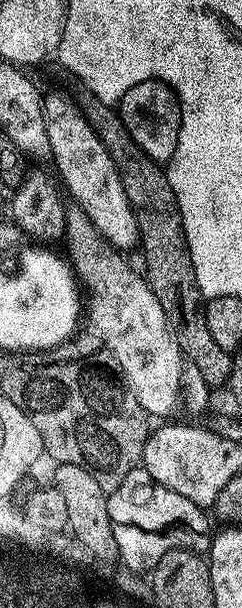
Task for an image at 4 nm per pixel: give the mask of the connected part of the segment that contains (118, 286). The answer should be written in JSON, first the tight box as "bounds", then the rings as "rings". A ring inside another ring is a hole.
{"bounds":[67,211,183,418],"rings":[[[77,211],[74,212],[74,214],[74,217],[72,214],[72,216],[70,216],[67,221],[67,237],[70,237],[70,239],[73,240],[79,248],[81,248],[81,269],[79,265],[79,273],[83,278],[83,281],[83,276],[85,276],[85,281],[87,284],[89,284],[90,291],[93,292],[90,297],[87,297],[87,317],[90,317],[90,319],[93,320],[94,327],[97,328],[99,332],[101,332],[101,337],[103,340],[105,340],[104,348],[108,350],[108,352],[112,353],[115,360],[119,363],[119,367],[125,376],[125,385],[131,391],[131,395],[135,395],[135,399],[139,399],[139,407],[143,407],[146,413],[149,414],[150,418],[172,418],[169,416],[171,416],[172,413],[176,411],[177,404],[180,406],[183,401],[183,394],[181,391],[181,367],[183,364],[183,354],[181,348],[179,347],[179,343],[175,343],[175,335],[171,335],[171,327],[167,327],[167,315],[163,315],[163,307],[161,304],[159,304],[159,299],[155,299],[155,295],[151,291],[148,281],[145,280],[144,276],[139,275],[138,270],[136,273],[136,271],[133,270],[132,267],[129,266],[119,254],[117,254],[120,252],[109,251],[113,253],[97,253],[98,238],[95,236],[95,230],[93,226],[90,225],[89,220],[85,218],[84,213]]]}

